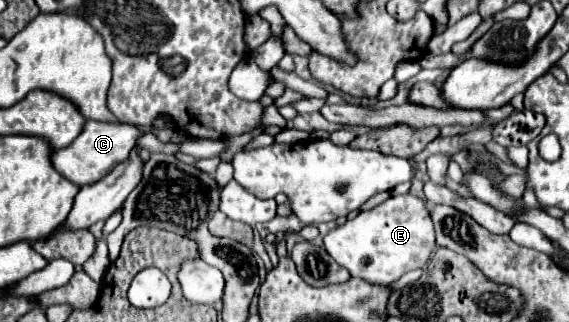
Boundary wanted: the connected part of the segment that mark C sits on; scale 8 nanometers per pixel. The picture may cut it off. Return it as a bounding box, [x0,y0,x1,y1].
[52,120,144,186]

